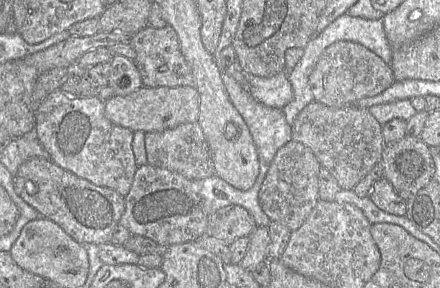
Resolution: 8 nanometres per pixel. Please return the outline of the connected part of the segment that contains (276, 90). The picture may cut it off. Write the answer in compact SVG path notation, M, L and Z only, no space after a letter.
M286 70L269 78L247 75L247 89L262 104L283 109L293 99L288 75Z

